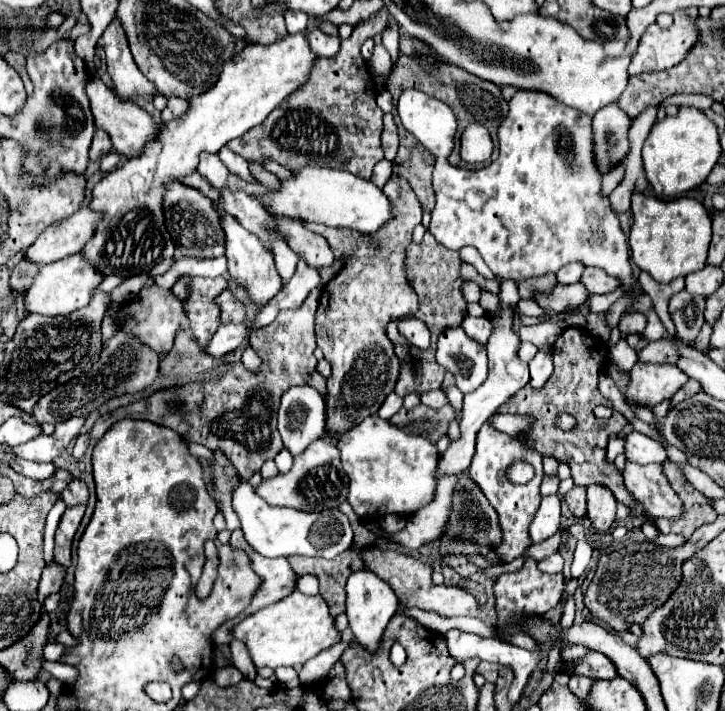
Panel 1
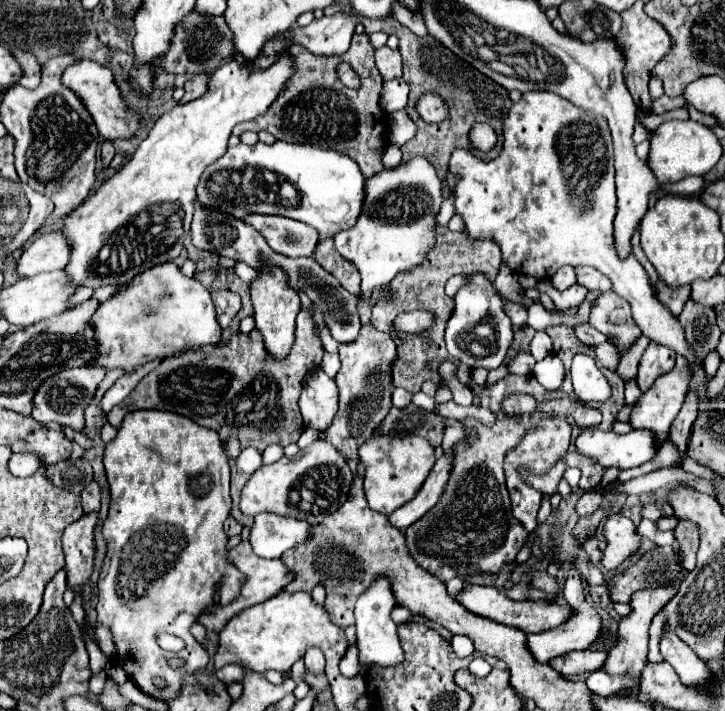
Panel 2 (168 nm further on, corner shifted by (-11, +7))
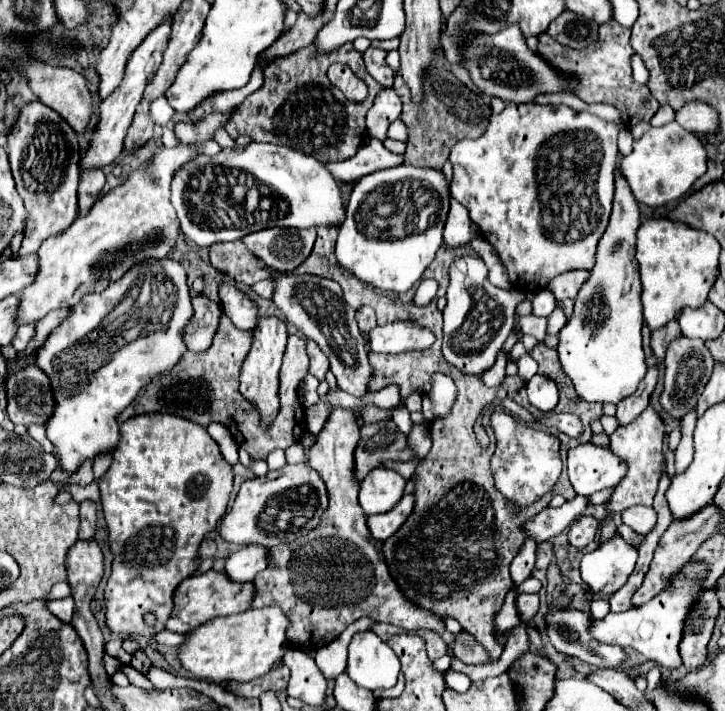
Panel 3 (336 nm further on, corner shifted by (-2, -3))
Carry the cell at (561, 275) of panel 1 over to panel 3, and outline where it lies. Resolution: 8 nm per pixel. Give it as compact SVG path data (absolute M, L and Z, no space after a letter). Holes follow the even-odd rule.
M543 288L539 292L535 292L533 296L533 314L535 316L549 316L555 308L555 296L551 294L551 290Z

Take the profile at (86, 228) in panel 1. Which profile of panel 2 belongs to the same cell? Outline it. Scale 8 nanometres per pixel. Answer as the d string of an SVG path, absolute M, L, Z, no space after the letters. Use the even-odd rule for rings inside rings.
M60 230L40 234L16 262L16 272L20 278L30 278L40 272L62 270L70 260L70 244Z

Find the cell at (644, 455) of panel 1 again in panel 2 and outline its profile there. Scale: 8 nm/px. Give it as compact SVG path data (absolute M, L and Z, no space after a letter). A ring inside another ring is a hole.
M586 428L576 438L580 454L596 460L604 470L608 468L634 468L656 456L654 434L650 430L632 430L628 434L602 432L598 428Z

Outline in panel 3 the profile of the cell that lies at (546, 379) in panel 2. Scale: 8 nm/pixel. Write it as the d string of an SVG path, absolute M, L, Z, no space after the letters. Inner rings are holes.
M535 374L529 382L527 382L527 394L529 394L529 402L541 410L541 412L551 412L557 406L557 384L541 374Z

